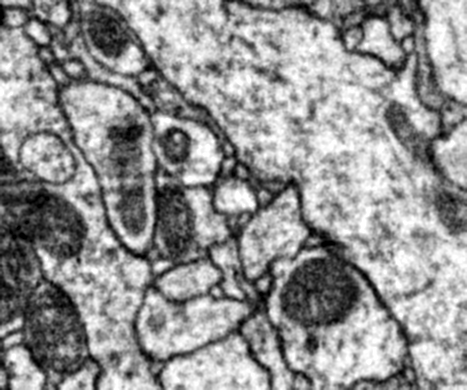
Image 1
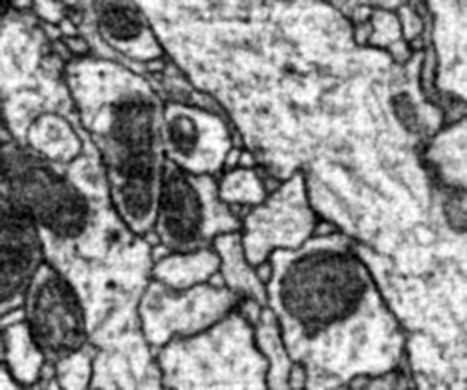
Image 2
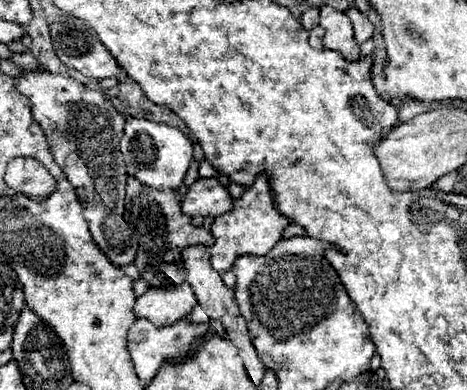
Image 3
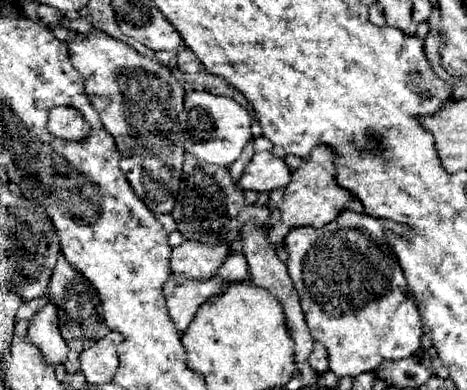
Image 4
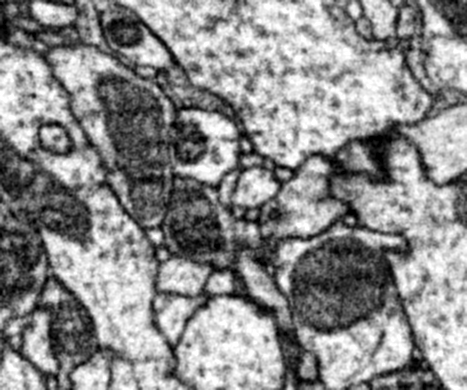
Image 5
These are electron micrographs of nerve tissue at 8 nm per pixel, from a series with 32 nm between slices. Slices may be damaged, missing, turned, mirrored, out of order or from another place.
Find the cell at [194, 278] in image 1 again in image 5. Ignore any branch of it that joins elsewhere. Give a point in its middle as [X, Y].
[183, 275]

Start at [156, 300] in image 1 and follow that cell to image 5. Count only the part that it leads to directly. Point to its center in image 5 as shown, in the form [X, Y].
[172, 311]

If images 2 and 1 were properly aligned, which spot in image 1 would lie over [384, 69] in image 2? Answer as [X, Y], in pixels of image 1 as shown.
[375, 76]

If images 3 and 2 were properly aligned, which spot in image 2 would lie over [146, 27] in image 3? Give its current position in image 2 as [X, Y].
[195, 14]

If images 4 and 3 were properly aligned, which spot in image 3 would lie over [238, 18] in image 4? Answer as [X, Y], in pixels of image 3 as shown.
[179, 45]

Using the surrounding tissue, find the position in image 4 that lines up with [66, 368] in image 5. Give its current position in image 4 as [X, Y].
[74, 351]

